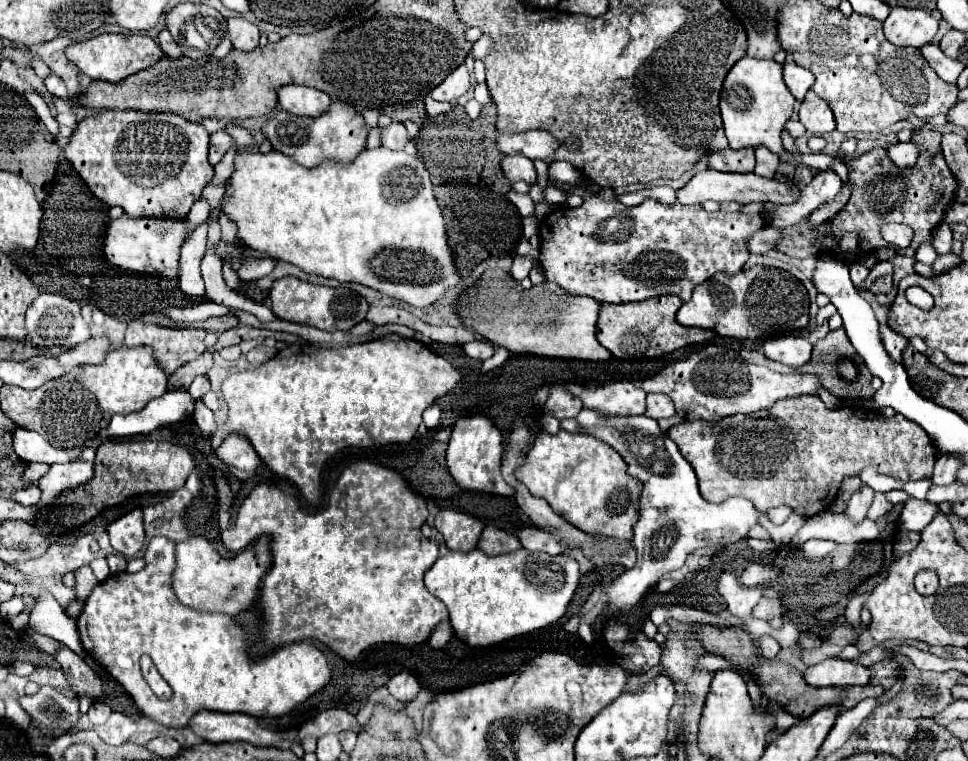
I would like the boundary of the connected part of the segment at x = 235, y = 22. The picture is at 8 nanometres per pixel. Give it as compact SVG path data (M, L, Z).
M235 16L235 18L227 20L227 30L229 30L229 36L231 36L233 48L245 50L245 52L257 48L259 34L261 34L257 24L245 20L243 16Z

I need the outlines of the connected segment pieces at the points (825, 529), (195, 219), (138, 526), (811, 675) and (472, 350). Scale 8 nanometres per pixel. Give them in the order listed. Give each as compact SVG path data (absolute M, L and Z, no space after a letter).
M829 510L821 512L815 518L807 518L805 526L791 538L789 546L801 548L807 540L811 538L825 538L833 540L839 544L849 544L849 542L867 542L867 540L877 540L881 536L879 528L875 526L873 520L863 520L857 528L851 524L851 520L831 514Z
M197 200L187 216L187 222L189 222L189 232L193 232L201 222L205 222L209 216L209 202L207 200Z
M139 508L131 510L129 514L121 516L113 524L109 524L109 538L111 546L123 554L123 556L133 556L141 550L145 542L145 532L143 532L143 514Z
M831 658L809 666L803 676L811 686L865 686L873 678L873 670L855 660Z
M475 340L475 342L469 342L469 344L463 344L463 350L469 358L479 360L479 362L493 356L493 346L487 340Z

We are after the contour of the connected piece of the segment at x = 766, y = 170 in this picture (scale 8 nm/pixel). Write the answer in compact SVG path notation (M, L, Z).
M759 146L755 148L755 156L757 156L757 166L755 166L755 172L759 176L765 176L765 178L773 178L775 176L775 170L779 166L779 156L769 152L767 148Z

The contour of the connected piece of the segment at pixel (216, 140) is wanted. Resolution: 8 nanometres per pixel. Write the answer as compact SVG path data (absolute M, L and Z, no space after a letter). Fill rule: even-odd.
M213 132L211 134L211 148L209 148L209 162L211 166L217 166L223 154L233 146L233 138L227 132Z

